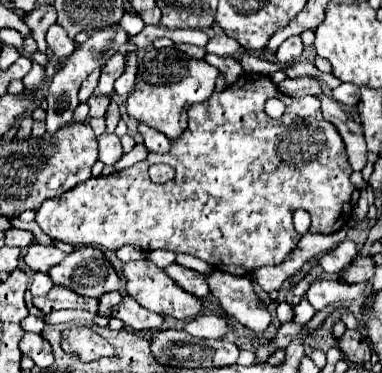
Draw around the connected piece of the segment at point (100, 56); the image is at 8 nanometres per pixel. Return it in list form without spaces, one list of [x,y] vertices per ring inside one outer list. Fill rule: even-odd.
[[[116,24],[112,28],[104,28],[104,30],[98,30],[96,34],[92,34],[70,58],[68,62],[54,74],[52,82],[50,82],[50,92],[48,92],[48,110],[46,110],[46,130],[50,134],[58,132],[60,128],[64,128],[66,124],[70,124],[72,120],[72,114],[76,110],[76,106],[80,104],[78,100],[78,90],[80,90],[80,84],[82,80],[96,68],[96,66],[104,66],[104,62],[108,62],[108,58],[114,56],[114,52],[128,40],[128,34]]]

